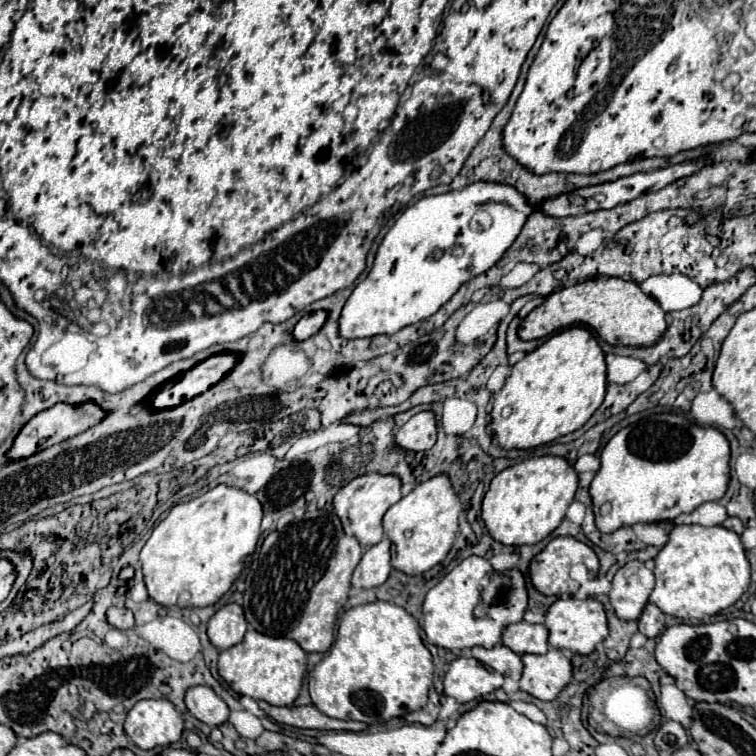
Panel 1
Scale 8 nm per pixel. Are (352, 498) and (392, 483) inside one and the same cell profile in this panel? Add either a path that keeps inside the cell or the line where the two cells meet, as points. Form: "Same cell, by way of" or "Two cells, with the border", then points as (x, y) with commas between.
Same cell, by way of (372, 492)

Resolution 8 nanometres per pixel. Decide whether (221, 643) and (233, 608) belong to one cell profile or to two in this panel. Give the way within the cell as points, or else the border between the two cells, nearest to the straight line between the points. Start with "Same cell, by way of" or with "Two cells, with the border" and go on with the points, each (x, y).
Same cell, by way of (221, 636)

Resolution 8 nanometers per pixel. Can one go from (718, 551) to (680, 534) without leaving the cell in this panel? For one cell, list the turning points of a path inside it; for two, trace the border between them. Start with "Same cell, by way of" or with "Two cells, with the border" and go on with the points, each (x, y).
Same cell, by way of (701, 541)

